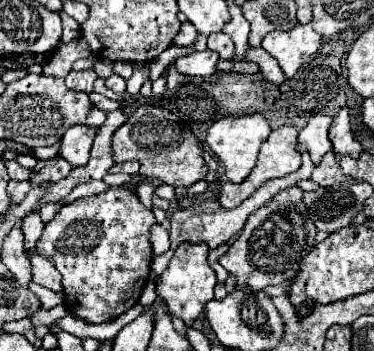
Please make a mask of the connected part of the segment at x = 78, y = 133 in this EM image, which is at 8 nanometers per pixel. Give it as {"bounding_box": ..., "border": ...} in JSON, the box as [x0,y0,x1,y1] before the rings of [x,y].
{"bounding_box":[58,125,98,167],"border":[[[86,125],[70,127],[62,137],[58,157],[66,159],[72,167],[86,165],[90,159],[90,147],[92,147],[92,139],[94,139],[96,131],[98,129],[90,129]]]}

